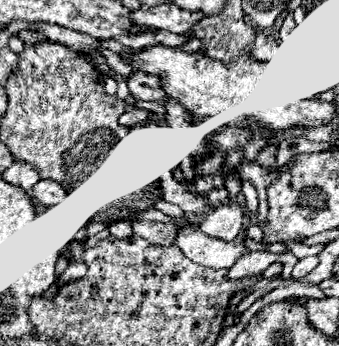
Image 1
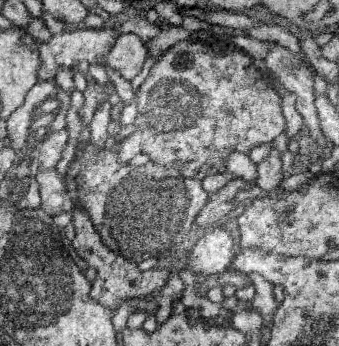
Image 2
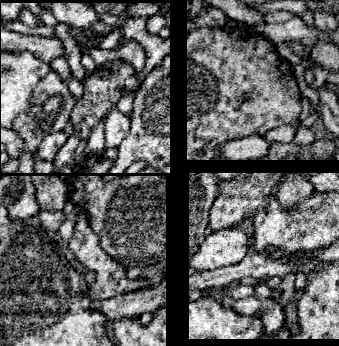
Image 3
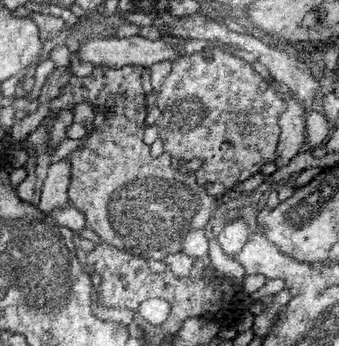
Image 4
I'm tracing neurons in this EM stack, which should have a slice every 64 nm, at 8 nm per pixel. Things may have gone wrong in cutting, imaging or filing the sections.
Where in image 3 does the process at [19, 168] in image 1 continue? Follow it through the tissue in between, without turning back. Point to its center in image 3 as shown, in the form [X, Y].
[53, 142]

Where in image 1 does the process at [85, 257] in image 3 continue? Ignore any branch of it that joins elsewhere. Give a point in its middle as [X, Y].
[145, 307]

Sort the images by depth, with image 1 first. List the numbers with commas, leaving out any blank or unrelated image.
1, 4, 2, 3

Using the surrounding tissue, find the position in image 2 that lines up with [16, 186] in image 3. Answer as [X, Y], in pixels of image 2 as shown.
[20, 183]

